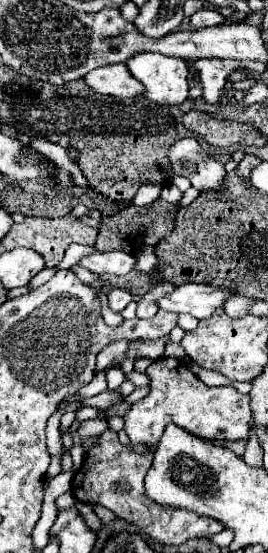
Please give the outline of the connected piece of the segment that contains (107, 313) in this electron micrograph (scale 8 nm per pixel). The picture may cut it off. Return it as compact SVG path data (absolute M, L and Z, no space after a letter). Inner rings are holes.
M99 293L101 301L103 301L103 319L109 327L119 327L123 323L123 317L121 315L115 315L111 313L111 309L107 309L107 293Z

